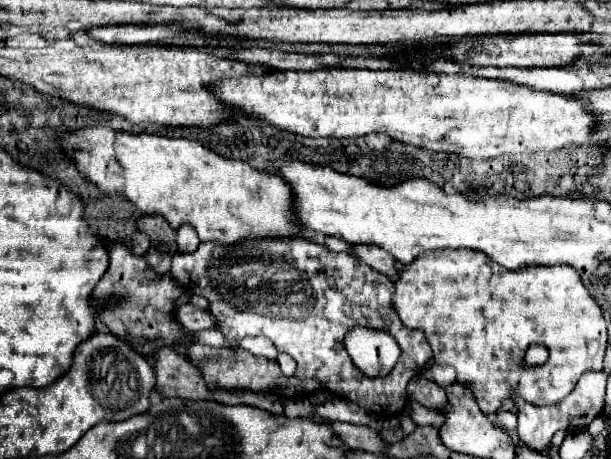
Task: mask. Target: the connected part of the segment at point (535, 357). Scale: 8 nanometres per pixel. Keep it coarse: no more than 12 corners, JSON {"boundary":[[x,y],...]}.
{"boundary":[[545,345],[527,349],[527,363],[539,365],[547,361]]}

